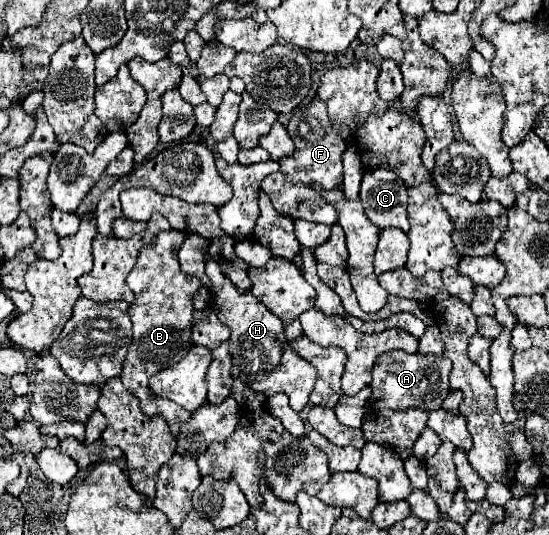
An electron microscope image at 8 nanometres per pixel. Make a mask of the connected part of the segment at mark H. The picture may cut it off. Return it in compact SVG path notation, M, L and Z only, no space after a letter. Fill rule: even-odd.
M206 260L206 276L210 278L210 294L212 302L210 308L216 312L216 316L232 330L230 336L230 356L232 356L232 376L240 378L242 382L250 384L256 392L266 392L266 396L272 396L276 392L284 392L290 398L290 406L300 412L308 396L314 388L316 380L316 368L302 360L288 344L288 338L284 336L282 322L248 290L240 292L238 286L232 284L232 280L222 272L216 260Z

